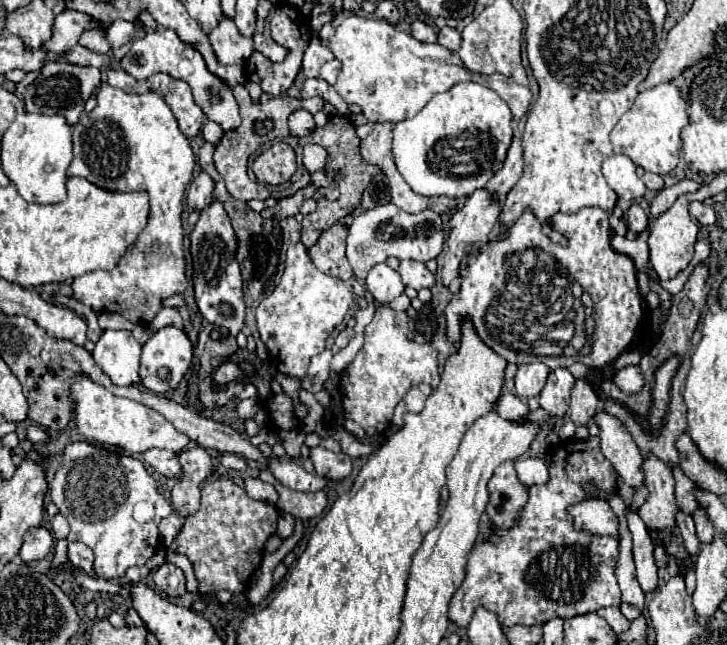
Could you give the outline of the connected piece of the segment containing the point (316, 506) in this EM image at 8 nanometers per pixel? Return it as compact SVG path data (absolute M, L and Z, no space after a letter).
M262 469L258 475L262 481L272 483L280 495L278 499L278 507L290 515L294 515L300 521L318 517L324 509L326 509L326 493L324 491L316 491L316 493L300 493L294 489L288 489L284 485L280 485L280 481L276 481L276 477L272 477L272 473L268 469Z

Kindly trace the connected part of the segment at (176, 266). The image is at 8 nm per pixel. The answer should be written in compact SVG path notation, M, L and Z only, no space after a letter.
M102 81L98 93L96 93L98 105L80 117L80 121L74 125L74 161L68 167L68 175L84 177L104 189L110 191L148 191L150 195L150 217L148 225L140 233L138 241L128 247L126 255L118 261L118 265L110 273L86 273L82 277L76 277L72 281L74 297L82 301L84 305L92 307L96 313L120 313L134 325L148 325L152 317L162 307L162 299L184 293L186 291L186 263L184 263L184 233L182 233L182 199L186 185L192 179L194 173L194 153L190 147L190 141L184 137L184 133L178 129L176 117L166 105L166 101L158 93L144 93L144 95L130 95L122 89L110 87L106 81Z

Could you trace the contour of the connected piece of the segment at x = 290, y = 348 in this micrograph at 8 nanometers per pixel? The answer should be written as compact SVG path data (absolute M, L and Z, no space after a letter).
M302 243L290 245L280 285L264 301L260 301L256 309L260 339L272 353L276 369L290 377L302 379L308 371L310 359L324 351L328 335L338 323L344 321L352 301L354 295L346 281L318 271Z

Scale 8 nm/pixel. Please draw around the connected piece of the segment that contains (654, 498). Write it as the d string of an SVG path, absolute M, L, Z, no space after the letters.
M648 455L642 463L642 471L650 497L644 501L644 505L638 507L638 515L656 541L666 541L672 537L670 529L674 529L674 515L678 509L672 469L656 455Z

